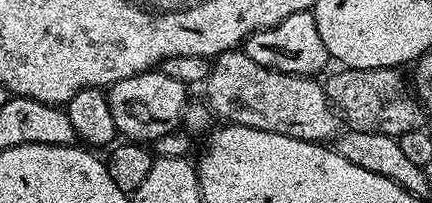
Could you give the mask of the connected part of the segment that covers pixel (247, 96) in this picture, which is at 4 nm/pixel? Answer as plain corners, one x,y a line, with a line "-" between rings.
244,50
222,52
212,61
209,77
205,80
203,91
204,99
209,105
209,111
214,117
222,116
222,121
229,124
242,124
255,130
264,132
278,132
296,140
312,140
314,142
329,142
338,135
343,121
333,110
325,96
325,91
316,79
308,76
296,76
280,72
267,66
259,66
259,62
247,58

